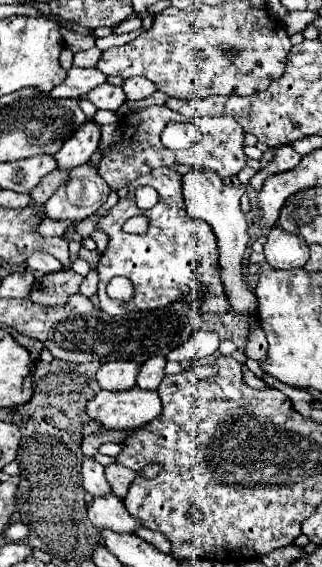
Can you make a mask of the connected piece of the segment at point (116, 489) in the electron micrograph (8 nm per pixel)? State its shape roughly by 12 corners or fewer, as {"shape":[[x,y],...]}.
{"shape":[[122,464],[106,466],[106,480],[124,498],[136,472]]}

